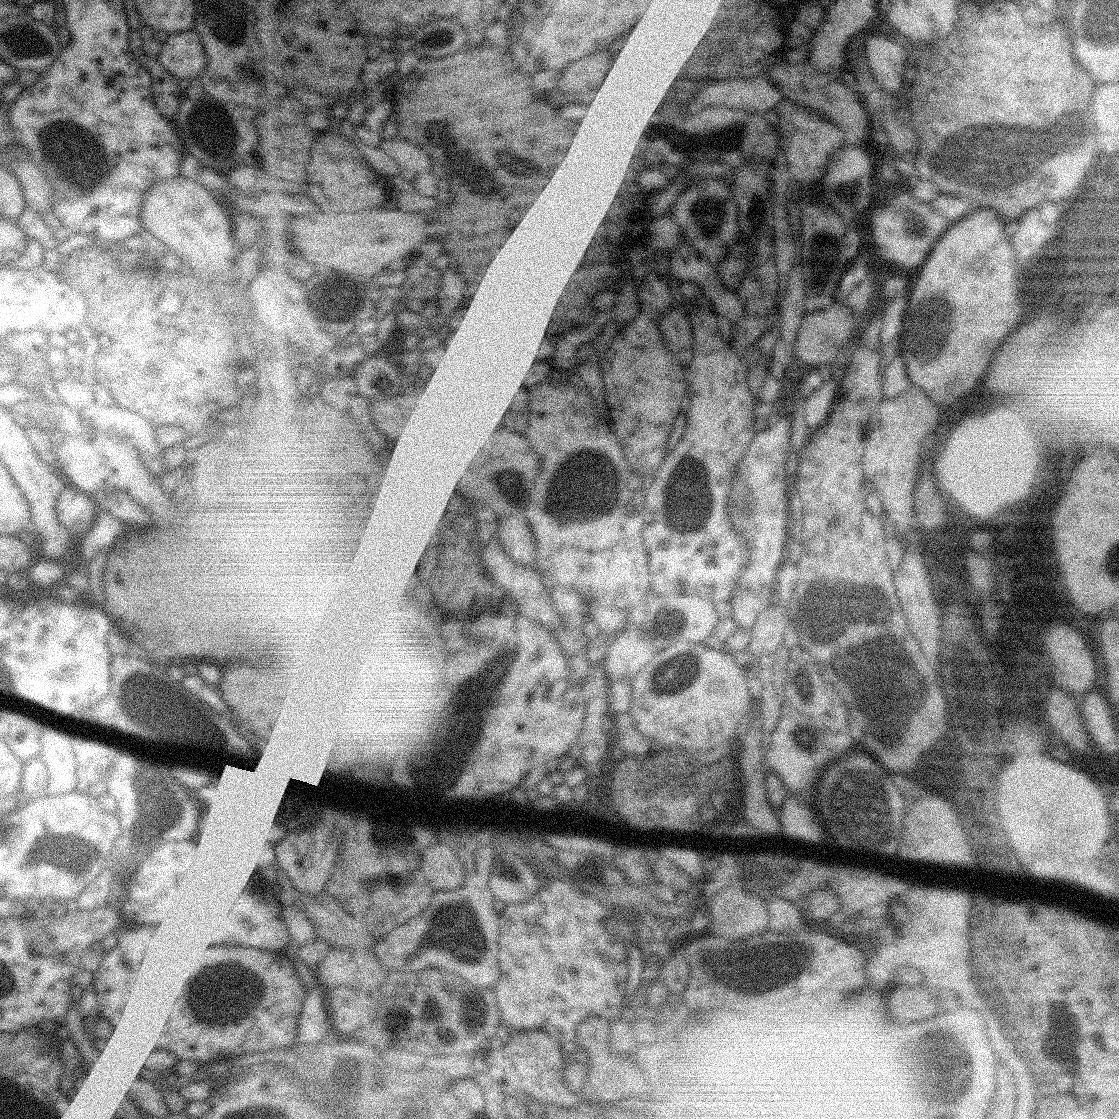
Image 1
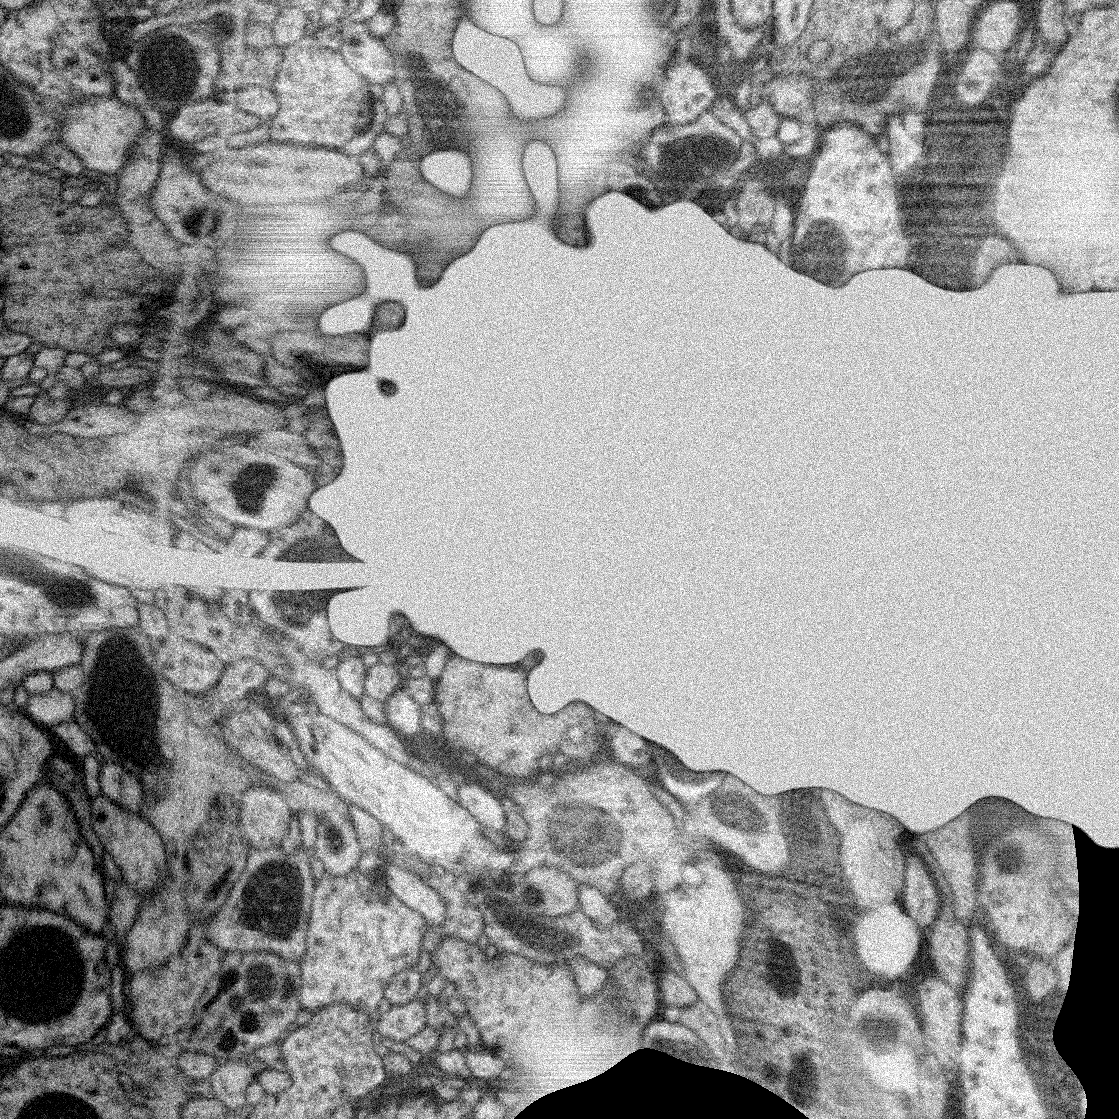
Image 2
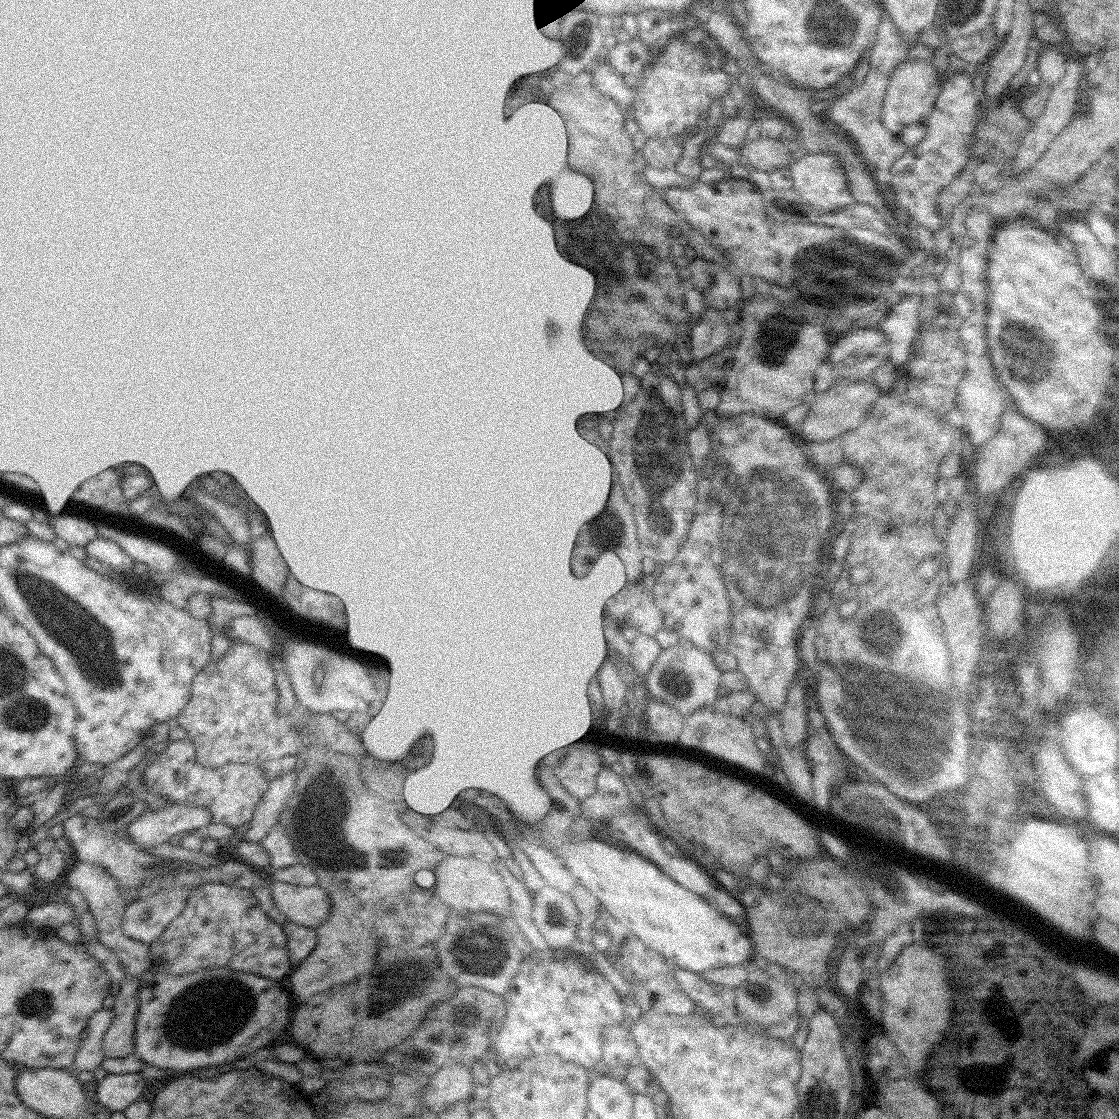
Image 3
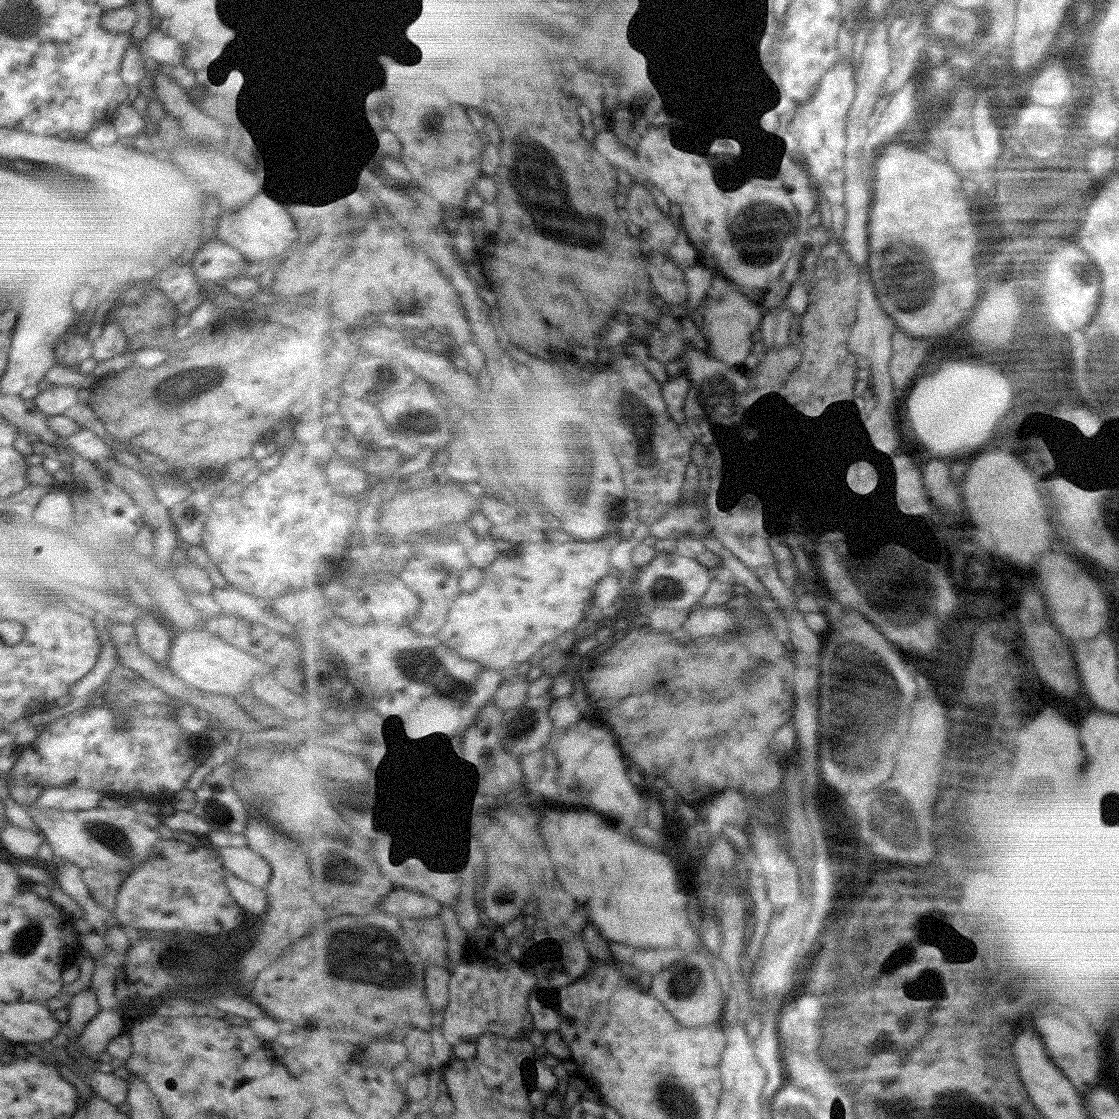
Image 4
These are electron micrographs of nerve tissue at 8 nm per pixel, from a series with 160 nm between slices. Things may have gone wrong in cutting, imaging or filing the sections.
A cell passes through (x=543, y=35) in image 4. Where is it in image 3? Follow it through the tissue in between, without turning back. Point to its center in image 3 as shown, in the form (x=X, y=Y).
(x=609, y=80)

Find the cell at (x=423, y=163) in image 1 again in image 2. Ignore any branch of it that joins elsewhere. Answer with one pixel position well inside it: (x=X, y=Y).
(x=366, y=52)

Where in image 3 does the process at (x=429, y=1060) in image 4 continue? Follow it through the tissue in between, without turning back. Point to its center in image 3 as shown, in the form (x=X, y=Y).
(x=455, y=1084)

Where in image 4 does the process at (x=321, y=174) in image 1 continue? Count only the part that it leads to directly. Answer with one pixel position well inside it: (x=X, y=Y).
(x=443, y=149)

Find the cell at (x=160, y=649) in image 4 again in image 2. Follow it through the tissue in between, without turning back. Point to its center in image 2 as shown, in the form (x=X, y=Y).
(x=2, y=586)

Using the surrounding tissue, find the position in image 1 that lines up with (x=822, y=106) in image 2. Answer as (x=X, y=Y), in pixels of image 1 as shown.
(x=959, y=172)

